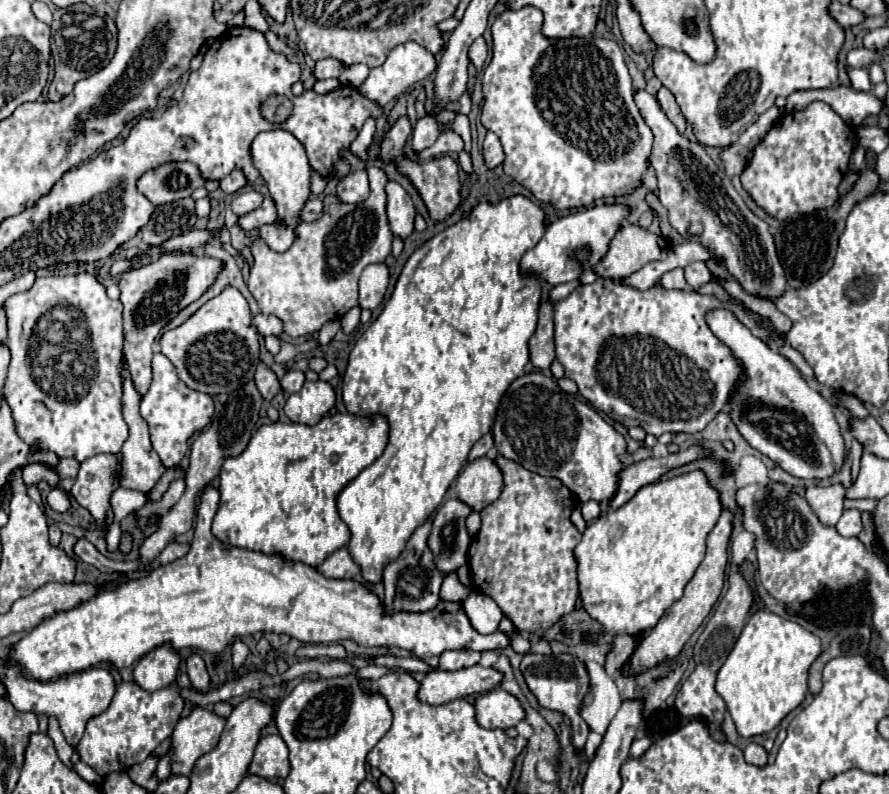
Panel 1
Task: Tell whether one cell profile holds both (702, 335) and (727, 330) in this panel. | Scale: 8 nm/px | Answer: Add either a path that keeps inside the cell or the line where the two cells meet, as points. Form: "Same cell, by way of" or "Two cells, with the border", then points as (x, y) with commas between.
Two cells, with the border (732, 349), (726, 346), (710, 330), (710, 326), (706, 322), (706, 316), (708, 315)

